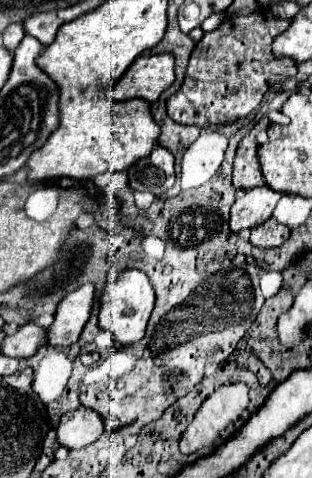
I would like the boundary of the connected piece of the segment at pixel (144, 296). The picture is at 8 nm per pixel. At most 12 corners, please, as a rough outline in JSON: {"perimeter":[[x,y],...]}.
{"perimeter":[[145,273],[111,275],[99,325],[121,347],[145,337],[155,293]]}

